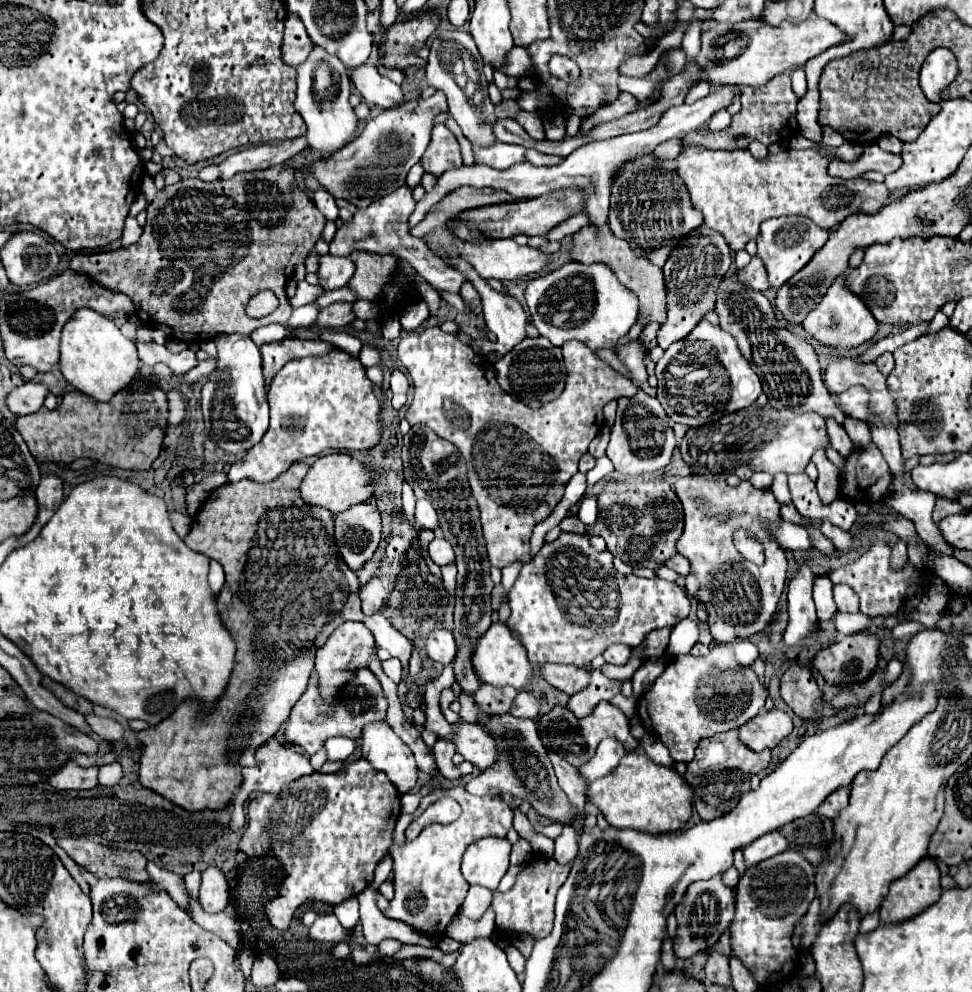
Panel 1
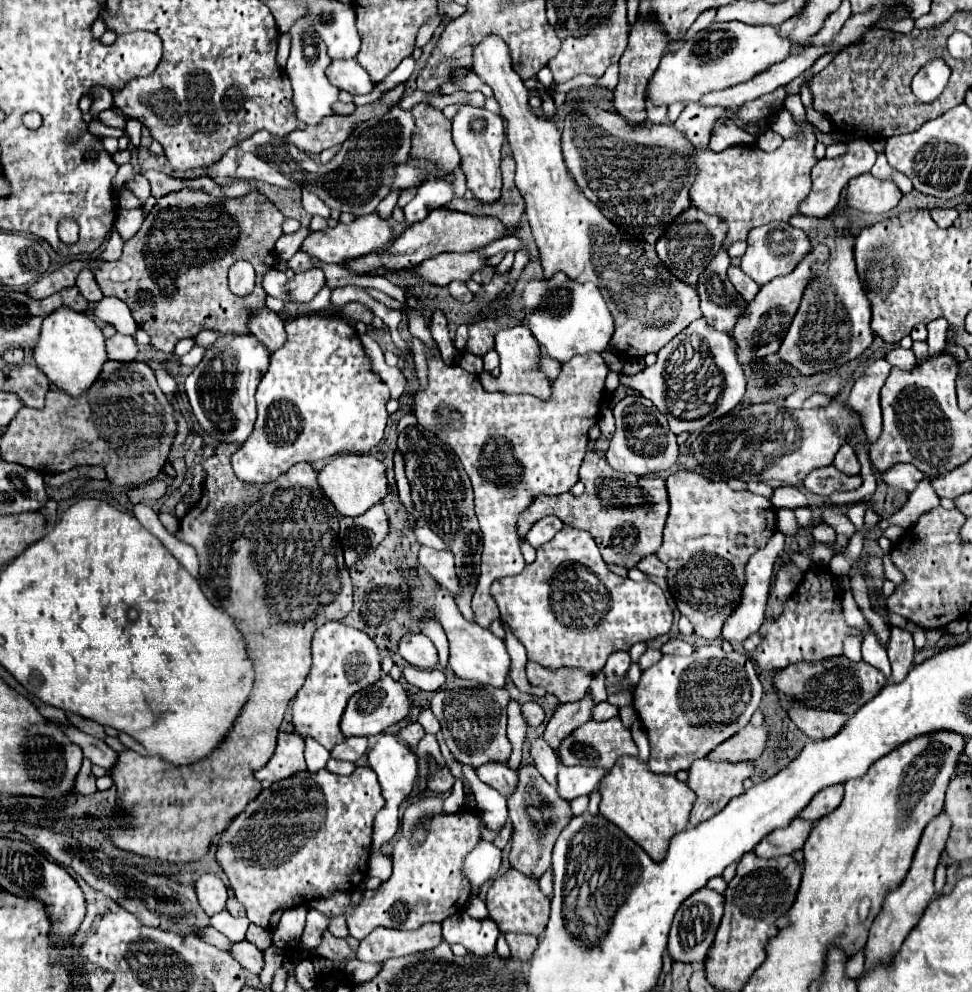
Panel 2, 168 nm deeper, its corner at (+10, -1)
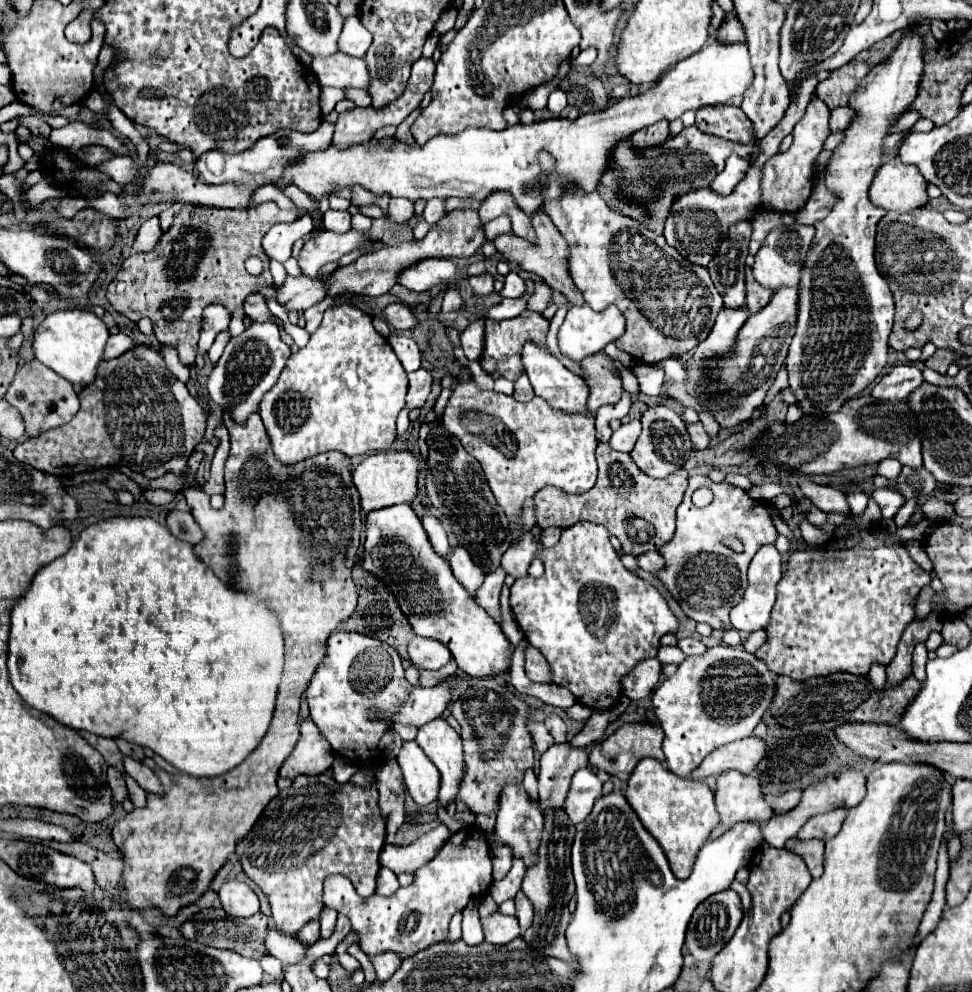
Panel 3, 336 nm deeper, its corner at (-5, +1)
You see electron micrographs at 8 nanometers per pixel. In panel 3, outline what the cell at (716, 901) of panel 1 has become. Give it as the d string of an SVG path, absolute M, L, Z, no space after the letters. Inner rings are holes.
M733 889L727 891L719 891L711 897L707 897L697 909L695 915L689 921L689 929L687 929L687 939L685 939L685 947L687 951L697 959L697 961L713 961L713 957L723 949L723 945L733 937L737 925L741 923L743 917L743 907L741 907L741 899Z

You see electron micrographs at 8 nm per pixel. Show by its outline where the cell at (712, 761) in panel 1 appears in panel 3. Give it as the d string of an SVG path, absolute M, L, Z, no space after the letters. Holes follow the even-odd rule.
M725 771L717 777L715 801L721 821L711 831L709 839L717 839L723 831L727 831L727 827L733 827L743 819L755 819L757 823L763 823L773 815L771 807L763 799L759 779L739 771Z

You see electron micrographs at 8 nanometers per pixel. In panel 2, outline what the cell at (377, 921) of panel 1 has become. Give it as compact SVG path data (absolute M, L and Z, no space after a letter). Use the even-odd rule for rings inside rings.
M426 923L416 931L374 929L368 939L360 941L356 957L366 963L382 963L392 957L428 951L440 941L443 941L443 936L438 923Z

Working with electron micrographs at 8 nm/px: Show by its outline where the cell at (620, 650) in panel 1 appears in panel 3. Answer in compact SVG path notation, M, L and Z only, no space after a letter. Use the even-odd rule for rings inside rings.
M655 657L639 661L623 677L623 693L629 699L645 699L661 679L661 663Z

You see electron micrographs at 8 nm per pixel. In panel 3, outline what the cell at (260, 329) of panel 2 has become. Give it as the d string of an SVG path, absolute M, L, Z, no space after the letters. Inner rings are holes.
M255 293L255 295L249 295L243 303L243 311L245 315L249 315L253 321L273 321L277 323L279 319L267 309L267 301L261 293Z

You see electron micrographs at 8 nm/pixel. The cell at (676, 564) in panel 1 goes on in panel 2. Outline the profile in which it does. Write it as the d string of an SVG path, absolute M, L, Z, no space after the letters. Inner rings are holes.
M650 555L650 557L644 557L644 561L640 561L638 565L636 565L642 573L646 573L646 575L658 575L658 577L664 577L666 573L668 573L668 567L656 557L656 555Z

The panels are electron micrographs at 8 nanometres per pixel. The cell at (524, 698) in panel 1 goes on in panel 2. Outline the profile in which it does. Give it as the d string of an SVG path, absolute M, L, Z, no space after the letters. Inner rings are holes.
M534 701L522 705L522 717L526 719L526 723L528 723L530 727L538 727L538 725L544 723L544 711L542 711L542 707L540 707L538 703L534 703Z

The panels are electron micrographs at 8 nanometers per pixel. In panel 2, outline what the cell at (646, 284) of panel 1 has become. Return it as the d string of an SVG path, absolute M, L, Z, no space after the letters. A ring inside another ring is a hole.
M490 35L476 45L474 71L492 87L502 109L500 115L506 119L506 137L516 161L516 187L526 201L526 215L540 251L544 279L564 273L572 281L592 281L604 301L608 301L614 317L616 329L610 347L626 359L658 353L672 337L702 317L696 287L674 277L652 245L620 231L580 193L562 159L558 125L552 119L538 117L528 105L528 89L512 69L508 47L500 37Z

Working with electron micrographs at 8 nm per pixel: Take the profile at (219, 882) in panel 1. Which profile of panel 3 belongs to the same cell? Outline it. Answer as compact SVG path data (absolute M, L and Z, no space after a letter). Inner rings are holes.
M227 879L219 889L221 907L233 917L251 917L259 911L259 899L253 889L237 879Z

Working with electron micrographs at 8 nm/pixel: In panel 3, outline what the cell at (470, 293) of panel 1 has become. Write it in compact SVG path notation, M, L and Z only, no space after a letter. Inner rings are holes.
M489 273L469 277L469 285L471 285L473 295L477 295L477 297L485 297L485 295L493 293L493 277Z

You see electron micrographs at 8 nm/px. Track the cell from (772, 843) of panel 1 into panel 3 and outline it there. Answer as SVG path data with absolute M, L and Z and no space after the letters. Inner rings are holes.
M831 811L831 813L823 813L823 815L815 815L811 817L797 833L799 841L807 841L807 839L831 839L839 833L839 827L843 825L845 819L845 811Z

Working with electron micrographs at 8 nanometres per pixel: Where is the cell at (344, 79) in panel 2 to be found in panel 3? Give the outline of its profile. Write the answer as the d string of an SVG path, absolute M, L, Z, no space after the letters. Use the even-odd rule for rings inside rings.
M335 53L327 59L313 59L311 69L319 83L329 87L367 89L371 83L365 59L349 57L345 53Z

